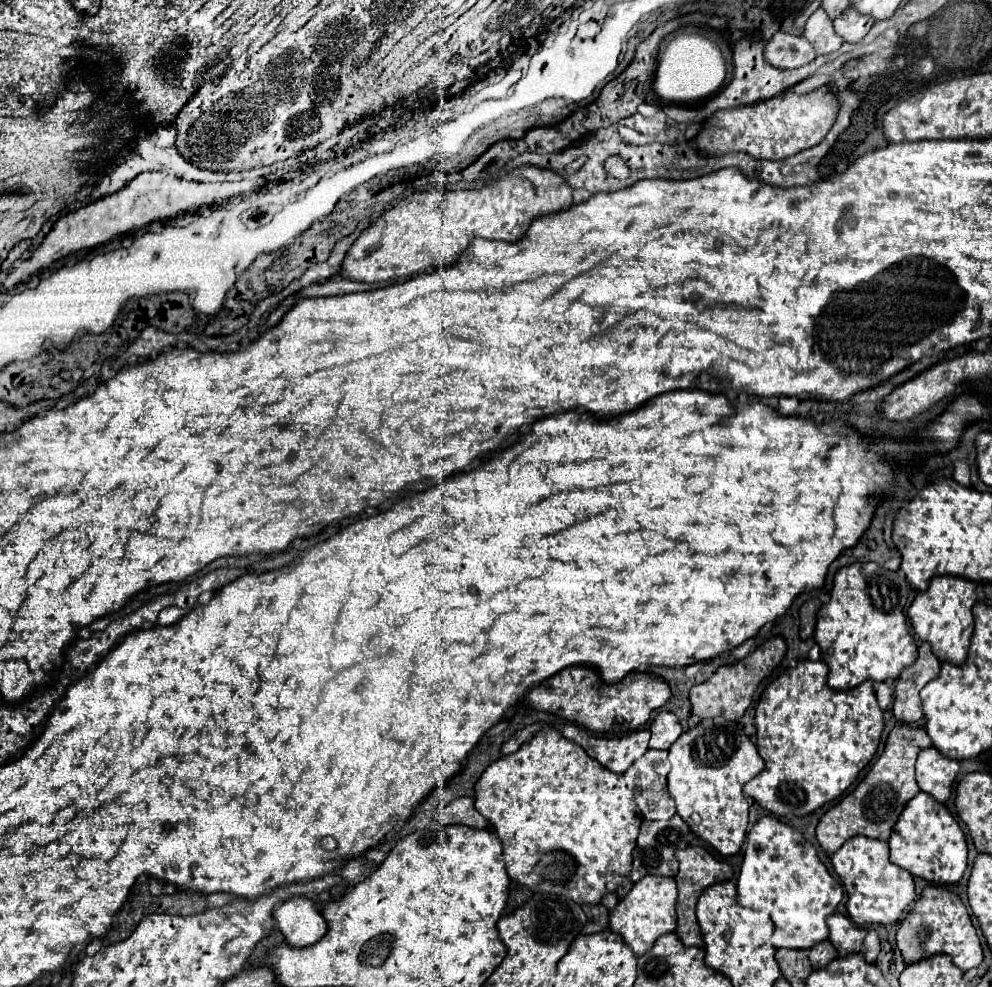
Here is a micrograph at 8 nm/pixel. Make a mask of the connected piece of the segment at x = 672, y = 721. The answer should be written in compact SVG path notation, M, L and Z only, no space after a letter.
M662 711L652 721L650 731L652 731L650 749L670 749L670 745L680 737L682 727L680 727L674 713L664 713Z

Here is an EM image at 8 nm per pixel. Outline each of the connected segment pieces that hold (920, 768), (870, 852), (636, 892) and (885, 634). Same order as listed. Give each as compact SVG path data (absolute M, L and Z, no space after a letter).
M928 747L922 751L922 755L918 755L916 761L918 787L936 801L944 803L952 795L952 783L958 775L958 769L958 761L946 761L938 749Z
M864 835L848 839L832 857L834 871L838 873L844 891L848 895L846 909L850 913L850 919L856 925L892 925L898 923L904 915L904 911L912 905L916 899L914 893L914 879L912 875L890 863L888 859L888 843L870 839Z
M646 875L638 881L632 891L610 911L610 929L618 933L636 955L644 955L660 935L672 933L676 929L676 881L674 877Z
M852 563L850 567L842 567L836 577L834 577L834 589L832 589L832 595L830 595L830 603L824 605L820 611L818 611L818 623L816 623L816 633L814 633L814 639L816 643L820 645L820 659L828 665L830 669L830 689L834 691L846 691L846 689L852 689L856 685L860 685L862 681L896 681L900 677L900 673L914 665L916 663L916 657L918 657L918 647L914 643L914 637L908 629L908 623L906 623L906 603L908 603L908 581L900 575L900 573L894 573L894 571L888 571L884 567L880 567L878 563Z

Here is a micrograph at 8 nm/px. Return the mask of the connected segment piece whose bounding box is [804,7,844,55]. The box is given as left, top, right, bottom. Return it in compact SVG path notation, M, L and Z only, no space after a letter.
M820 7L806 23L804 27L804 37L814 45L818 55L826 55L832 51L838 51L844 39L836 35L832 27L832 19L826 15L826 11Z

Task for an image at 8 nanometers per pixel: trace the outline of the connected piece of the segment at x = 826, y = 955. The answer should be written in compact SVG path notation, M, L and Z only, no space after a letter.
M822 941L822 943L814 945L808 955L810 955L810 963L814 965L814 969L822 969L824 965L828 965L832 959L838 957L838 953L830 941Z

